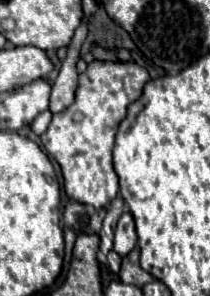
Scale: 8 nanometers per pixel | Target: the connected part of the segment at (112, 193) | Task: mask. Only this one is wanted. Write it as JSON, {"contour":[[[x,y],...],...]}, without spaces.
{"contour":[[[93,60],[87,70],[79,74],[73,104],[53,114],[47,132],[41,134],[43,146],[61,166],[67,196],[93,208],[105,208],[119,194],[119,182],[111,162],[115,132],[127,114],[127,106],[143,94],[147,80],[149,72],[135,62]]]}

